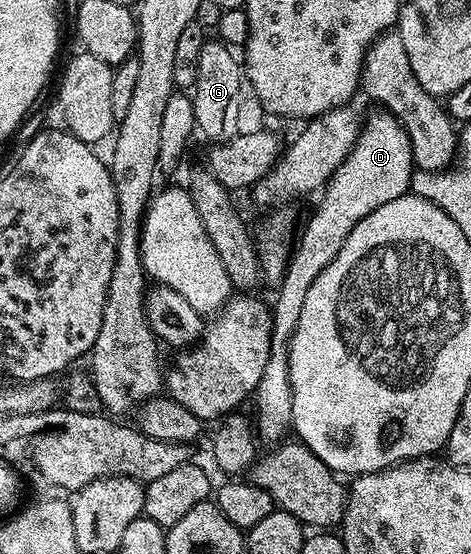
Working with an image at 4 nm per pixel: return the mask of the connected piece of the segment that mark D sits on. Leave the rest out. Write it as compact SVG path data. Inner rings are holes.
M373 111L377 112L364 117L355 146L347 154L347 158L343 158L343 162L320 193L321 202L314 210L313 217L306 222L305 233L302 236L300 233L296 237L289 265L276 285L277 297L271 300L273 313L271 354L267 358L267 367L263 369L263 378L259 378L259 386L255 393L255 401L257 400L255 431L262 441L284 441L285 431L287 433L290 431L293 422L289 343L295 334L295 326L299 326L299 313L303 310L303 298L307 298L307 290L311 290L315 278L323 274L331 258L339 254L339 246L347 242L347 234L351 234L351 230L355 230L355 226L359 226L359 222L363 222L363 218L367 218L371 210L379 210L379 206L395 202L395 198L406 195L413 183L415 165L411 138L392 112Z

